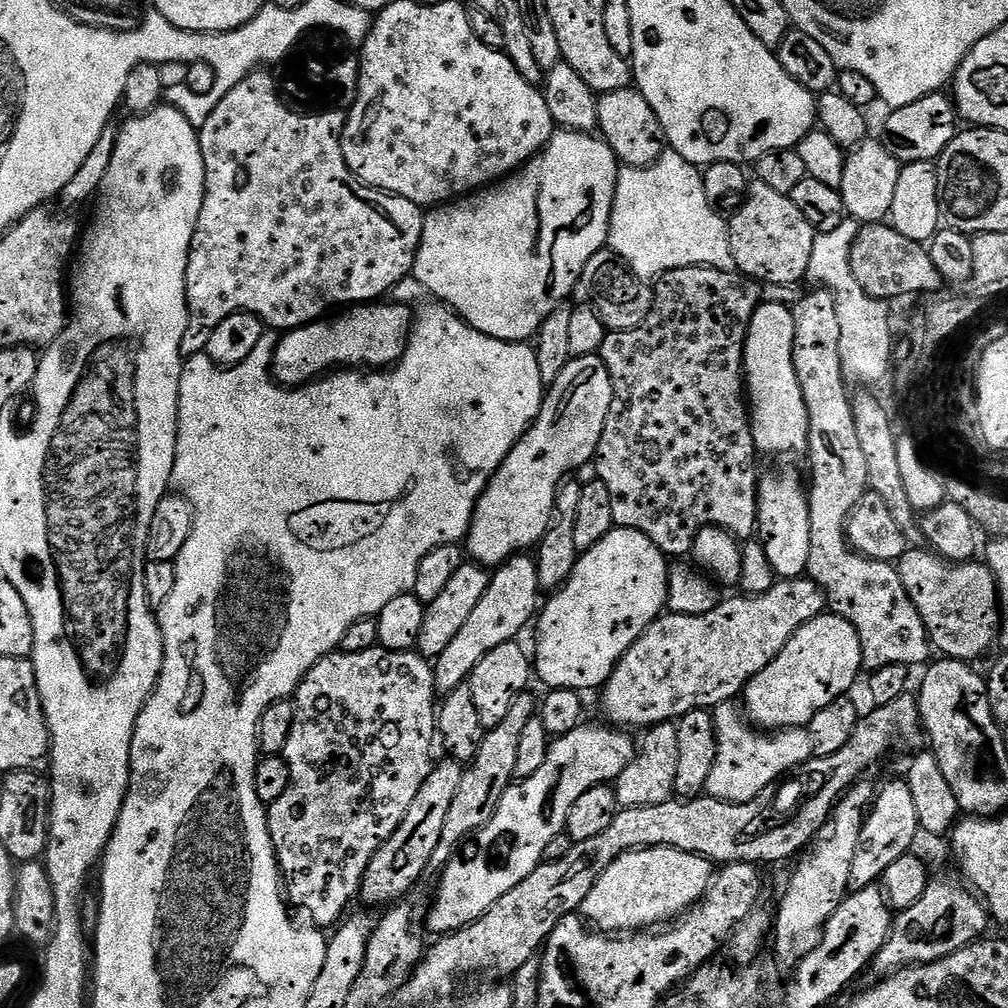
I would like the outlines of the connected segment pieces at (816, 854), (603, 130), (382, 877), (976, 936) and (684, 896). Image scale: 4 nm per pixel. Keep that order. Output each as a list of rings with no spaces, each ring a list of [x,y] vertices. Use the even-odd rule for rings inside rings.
[[[861,778],[836,801],[831,817],[824,823],[822,830],[812,839],[807,849],[800,853],[795,861],[796,869],[792,872],[792,877],[788,880],[788,889],[784,892],[784,897],[780,900],[780,909],[774,912],[774,936],[776,932],[776,960],[787,970],[795,969],[800,960],[818,946],[821,934],[824,932],[826,922],[838,910],[838,906],[844,901],[844,897],[849,895],[850,889],[850,865],[854,862],[854,850],[858,846],[858,838],[862,834],[864,818],[869,811],[874,799],[874,784],[868,778]]]
[[[634,86],[622,90],[610,90],[597,99],[599,135],[614,150],[617,161],[629,168],[645,168],[656,161],[666,150],[666,141],[662,122],[658,122],[658,114],[650,110],[650,102]]]
[[[451,758],[433,763],[432,772],[422,782],[422,790],[414,802],[410,802],[410,810],[406,818],[390,834],[390,838],[376,851],[370,866],[364,875],[360,887],[359,899],[368,904],[384,904],[391,906],[403,901],[404,896],[420,880],[424,871],[429,871],[434,850],[438,850],[438,838],[442,838],[442,826],[446,822],[446,814],[450,811],[450,802],[454,802],[454,793],[462,782],[464,768]]]
[[[929,879],[922,898],[918,898],[918,902],[914,902],[914,906],[910,906],[905,912],[895,913],[890,934],[870,965],[871,971],[877,972],[877,977],[891,976],[899,968],[910,968],[914,964],[938,962],[967,948],[969,944],[976,943],[987,933],[984,932],[990,925],[987,907],[979,895],[973,894],[957,880]]]
[[[637,848],[623,852],[618,859],[610,862],[610,866],[606,866],[598,882],[594,882],[590,894],[586,894],[586,902],[582,902],[579,915],[589,925],[595,926],[605,934],[632,934],[637,930],[648,930],[659,925],[656,924],[659,920],[675,921],[688,909],[693,908],[712,885],[713,875],[712,861],[693,852],[683,852],[673,848]]]

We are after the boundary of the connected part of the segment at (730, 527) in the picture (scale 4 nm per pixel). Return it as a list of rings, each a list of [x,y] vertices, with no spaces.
[[[695,264],[689,268],[679,268],[663,272],[655,281],[652,293],[650,314],[634,330],[608,332],[599,350],[599,358],[606,366],[612,383],[612,401],[610,414],[606,414],[606,426],[598,442],[594,457],[595,479],[606,482],[614,506],[614,525],[617,528],[638,530],[658,546],[669,558],[684,558],[691,553],[694,538],[702,528],[724,528],[737,540],[743,542],[753,539],[756,530],[756,489],[758,471],[756,472],[756,443],[752,437],[750,408],[746,403],[746,381],[744,379],[744,340],[748,337],[748,327],[757,308],[762,303],[761,285],[757,281],[736,270],[727,268],[709,268]]]

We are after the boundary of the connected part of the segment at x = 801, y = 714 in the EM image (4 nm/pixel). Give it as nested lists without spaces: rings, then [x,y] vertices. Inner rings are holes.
[[[835,614],[814,618],[797,630],[782,646],[778,658],[744,687],[743,711],[760,730],[804,728],[822,706],[830,706],[830,702],[851,693],[863,662],[858,634],[846,618]]]

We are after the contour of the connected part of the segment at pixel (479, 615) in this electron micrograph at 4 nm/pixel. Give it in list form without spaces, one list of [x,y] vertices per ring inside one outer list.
[[[531,555],[511,556],[505,564],[499,565],[492,572],[492,581],[486,595],[478,601],[478,606],[470,613],[470,619],[463,624],[460,633],[450,641],[450,646],[446,646],[444,653],[436,657],[434,671],[437,689],[444,694],[454,690],[459,684],[467,681],[474,666],[478,666],[478,662],[482,662],[482,658],[490,654],[490,650],[513,643],[517,639],[516,635],[527,626],[528,619],[529,624],[533,619],[538,601],[541,599],[540,595],[542,596],[542,589],[538,582],[536,561]]]

